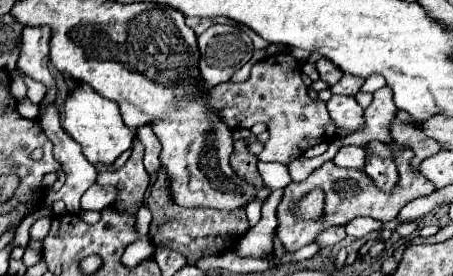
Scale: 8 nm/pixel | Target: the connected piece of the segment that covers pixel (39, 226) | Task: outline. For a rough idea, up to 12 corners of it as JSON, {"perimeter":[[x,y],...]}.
{"perimeter":[[51,216],[41,217],[30,228],[29,235],[43,241],[49,233]]}

